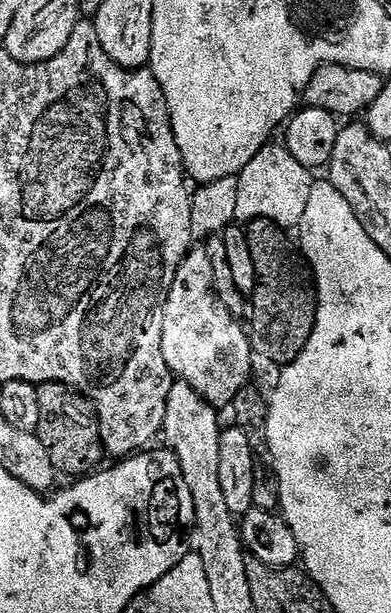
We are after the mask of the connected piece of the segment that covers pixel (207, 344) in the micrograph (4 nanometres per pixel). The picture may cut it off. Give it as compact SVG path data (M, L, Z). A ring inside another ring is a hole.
M193 248L182 260L180 269L173 279L169 299L164 313L164 328L161 334L161 348L164 352L165 363L171 374L185 381L205 402L215 409L231 406L236 393L249 384L254 361L253 347L250 338L239 325L239 320L231 314L215 291L212 261L205 248Z

